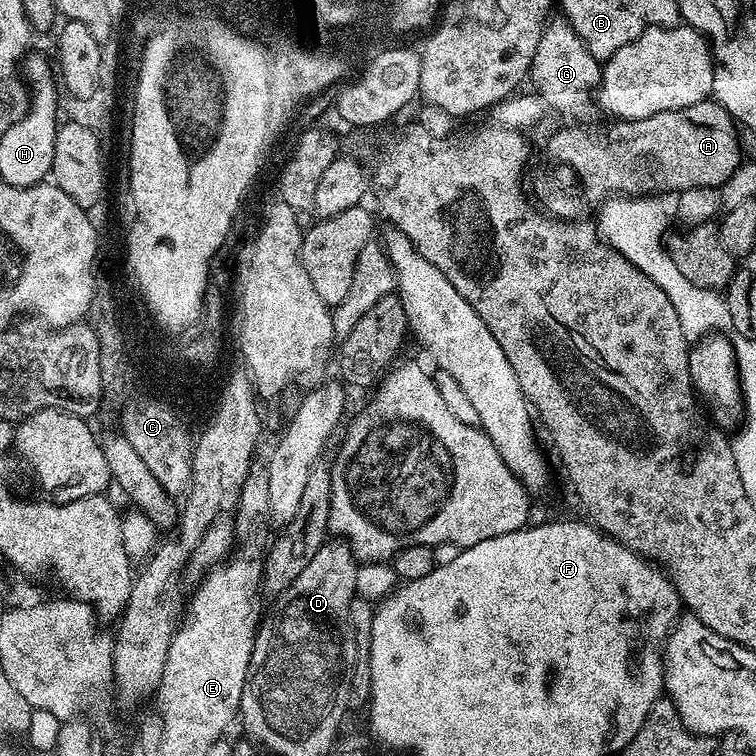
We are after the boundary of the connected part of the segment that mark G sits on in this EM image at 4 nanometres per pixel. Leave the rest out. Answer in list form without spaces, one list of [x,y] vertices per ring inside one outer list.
[[[556,14],[540,29],[540,41],[534,50],[530,69],[530,82],[542,97],[545,105],[553,104],[556,108],[576,108],[588,96],[588,91],[595,89],[600,82],[601,61],[595,60],[590,50],[584,48],[582,38],[574,26],[562,14]]]

